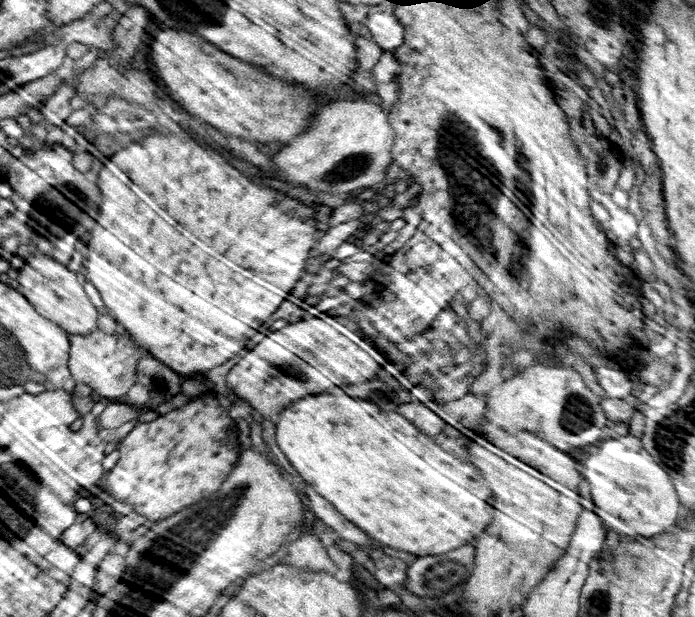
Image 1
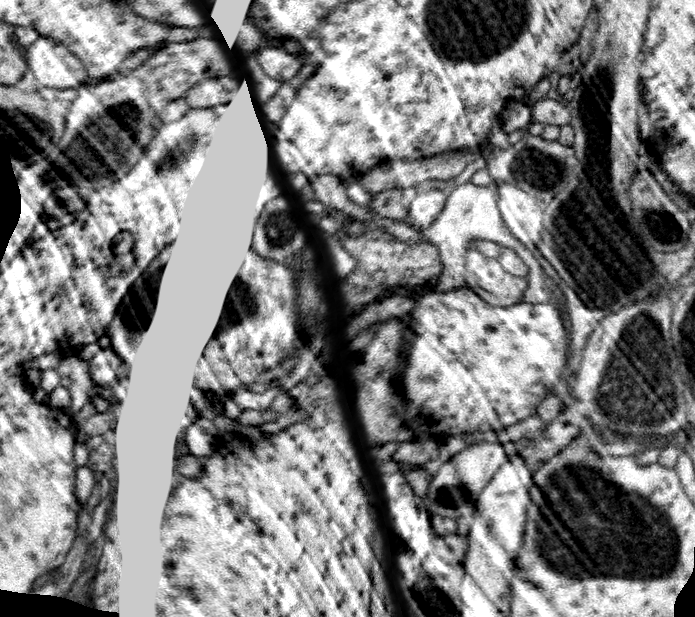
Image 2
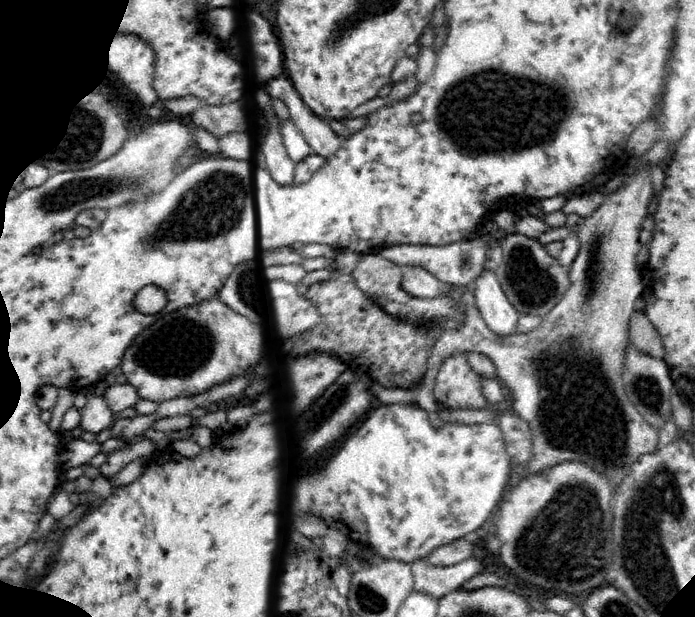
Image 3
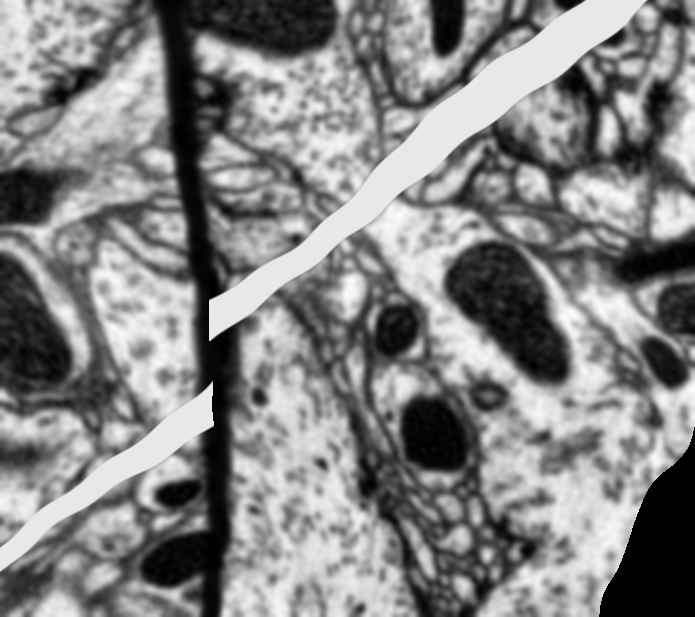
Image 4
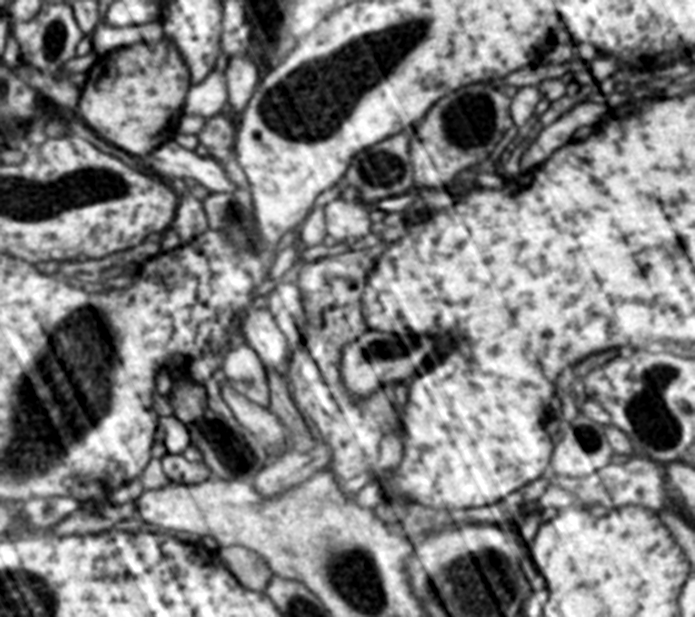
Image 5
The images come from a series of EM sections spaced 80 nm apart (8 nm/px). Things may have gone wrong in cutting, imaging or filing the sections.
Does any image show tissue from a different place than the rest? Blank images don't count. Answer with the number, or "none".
1

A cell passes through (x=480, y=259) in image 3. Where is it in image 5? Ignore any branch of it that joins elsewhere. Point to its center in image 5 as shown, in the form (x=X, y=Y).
(x=245, y=371)

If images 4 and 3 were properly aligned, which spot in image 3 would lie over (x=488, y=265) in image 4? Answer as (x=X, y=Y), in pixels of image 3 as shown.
(x=228, y=191)

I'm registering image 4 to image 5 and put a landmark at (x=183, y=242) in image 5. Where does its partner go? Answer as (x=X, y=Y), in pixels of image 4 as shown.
(x=371, y=111)

